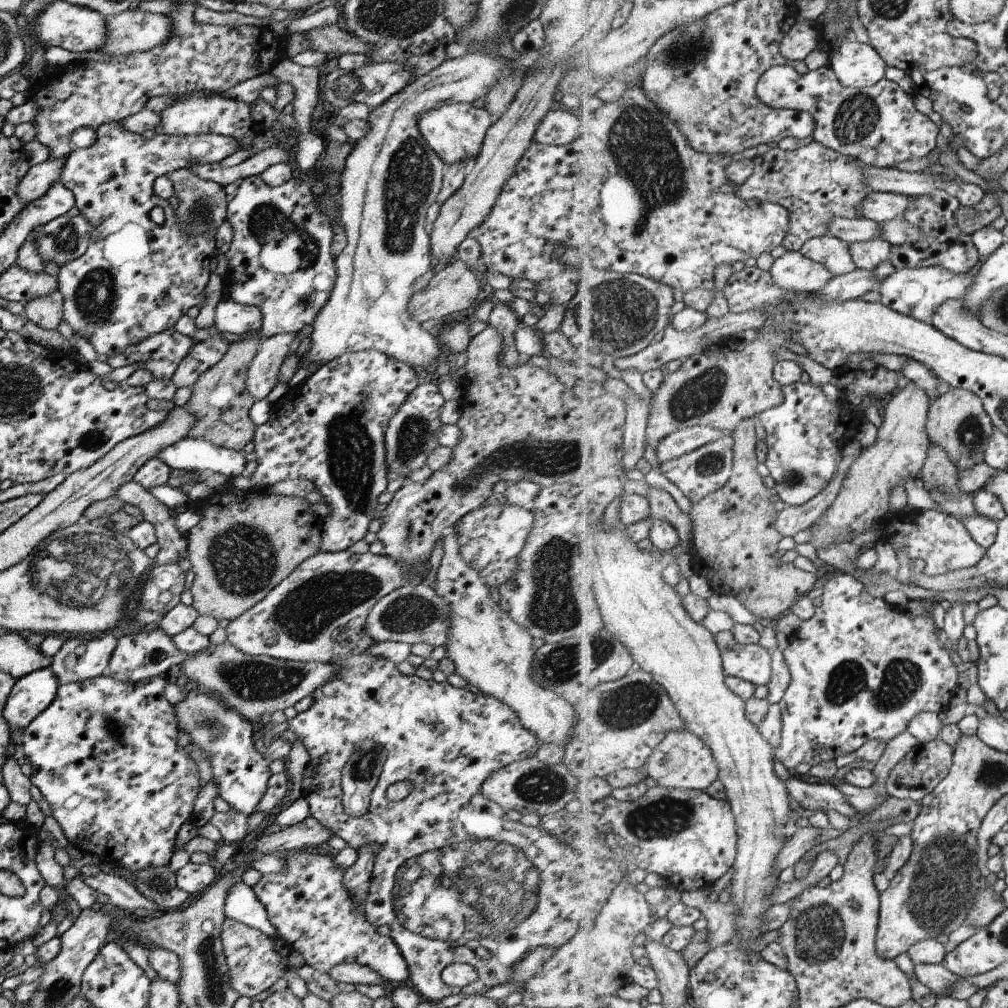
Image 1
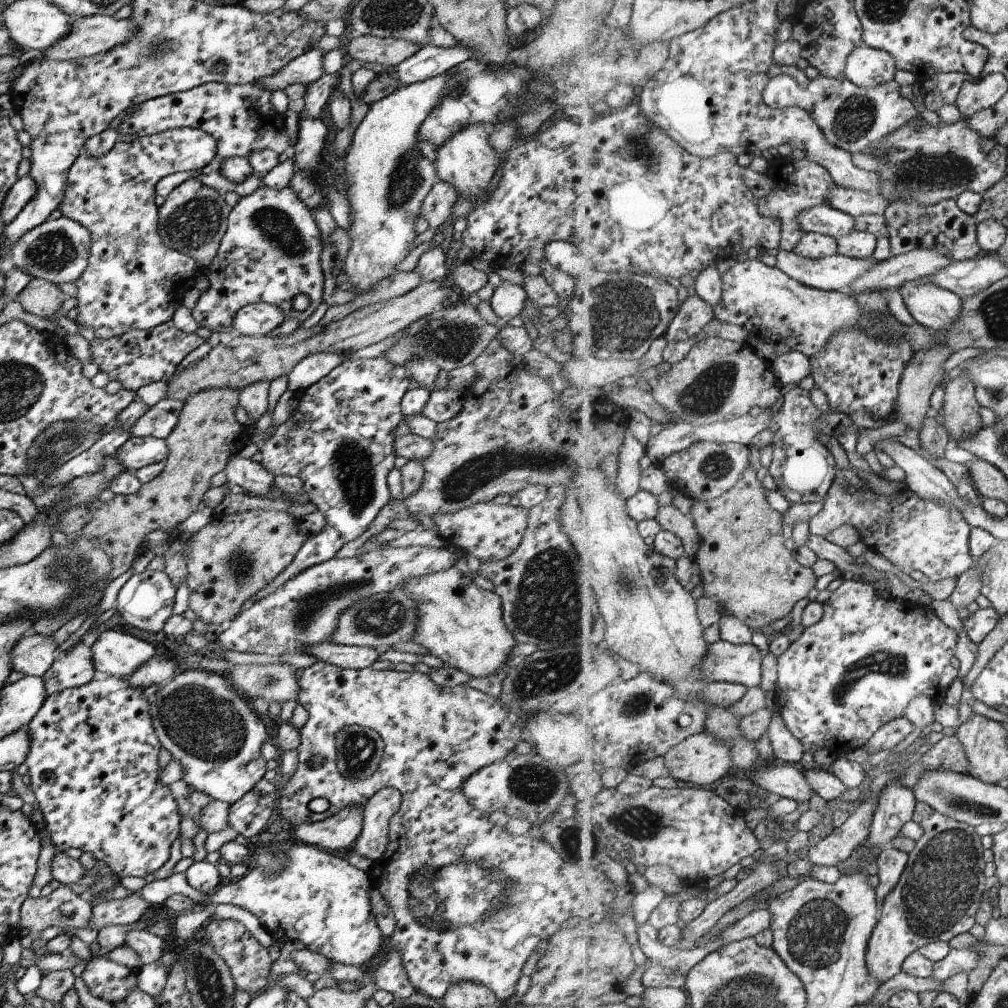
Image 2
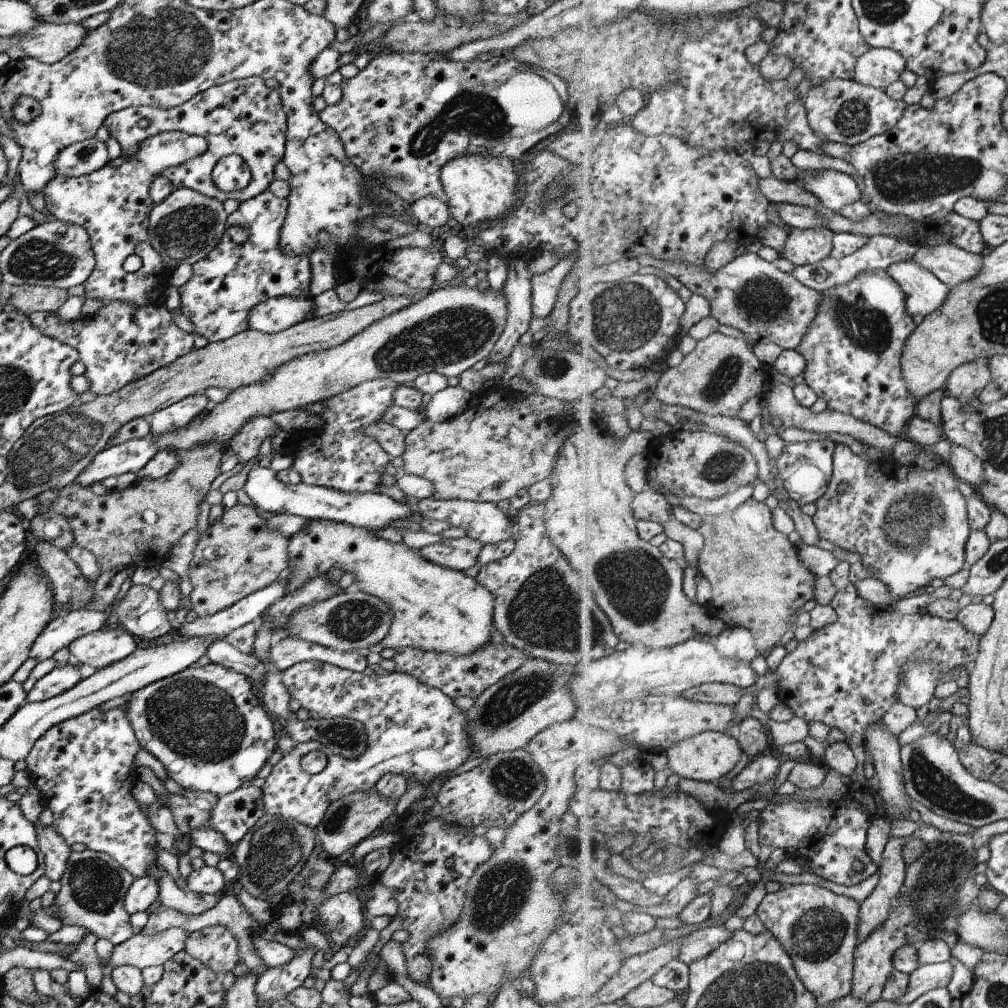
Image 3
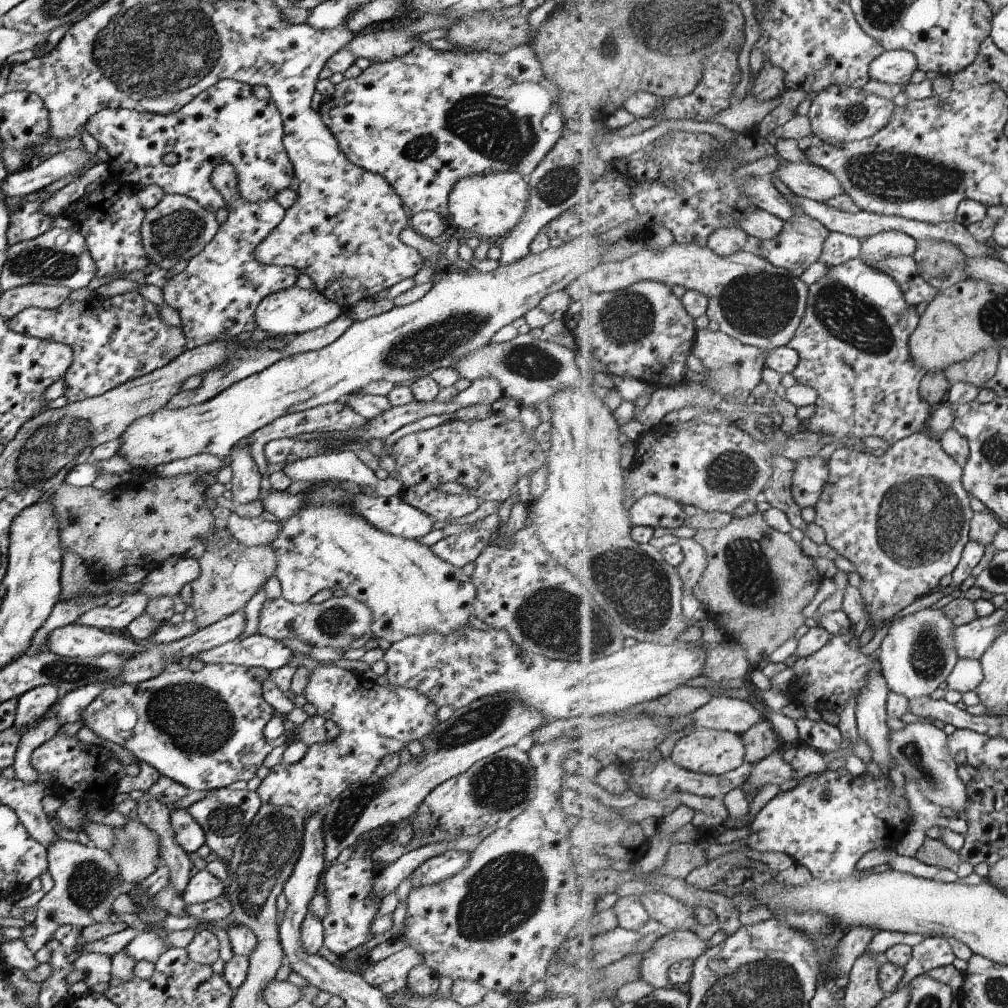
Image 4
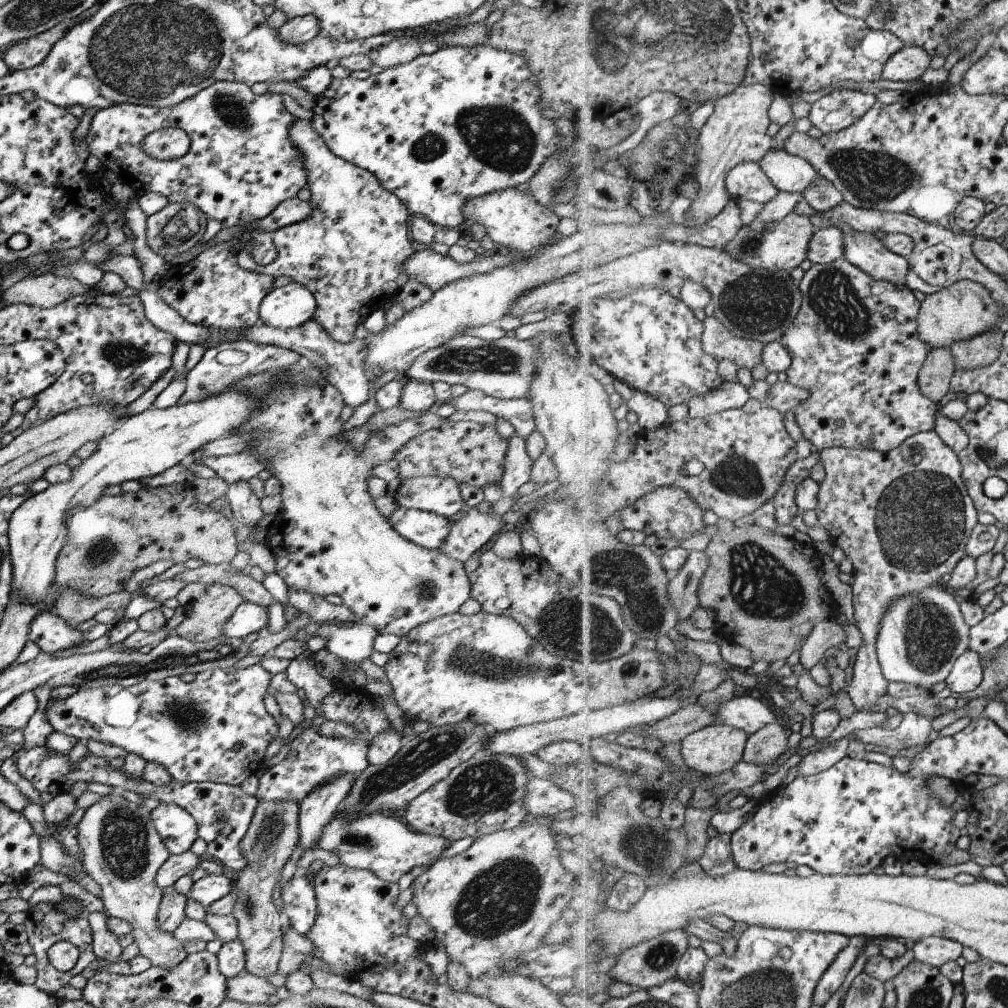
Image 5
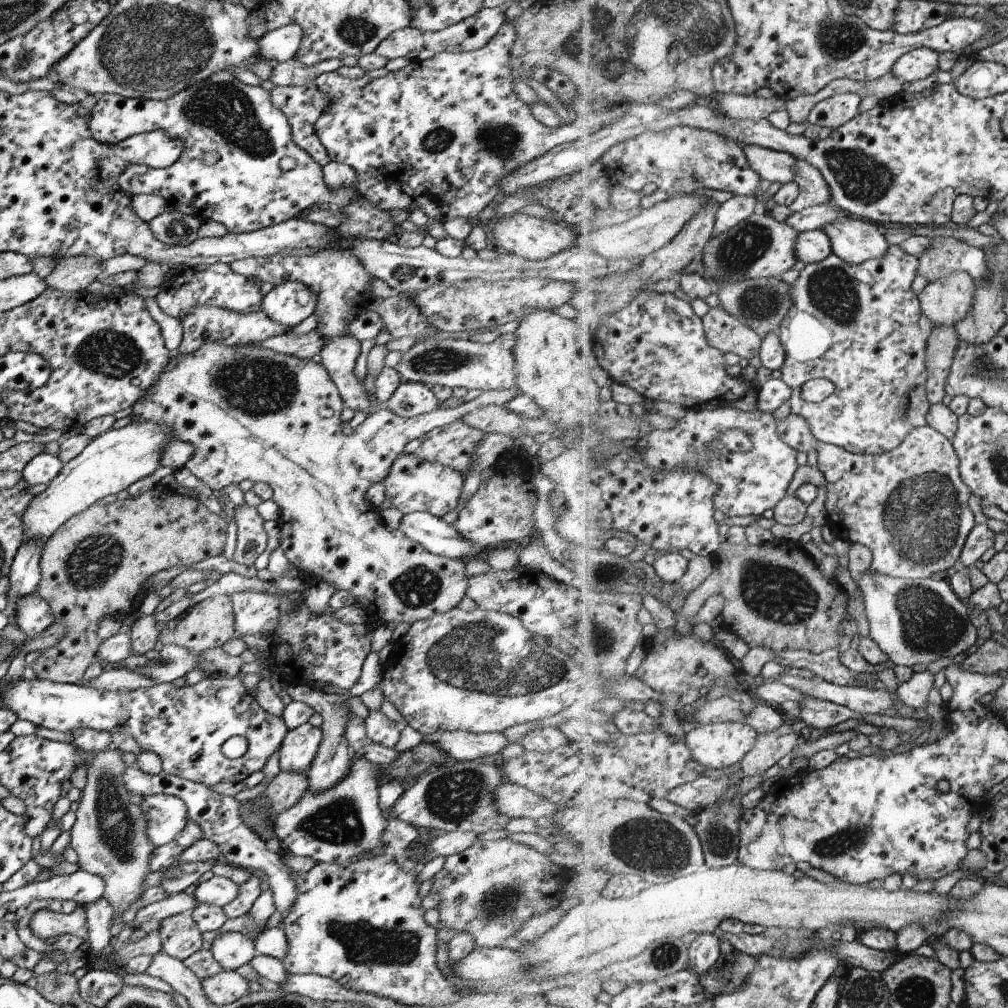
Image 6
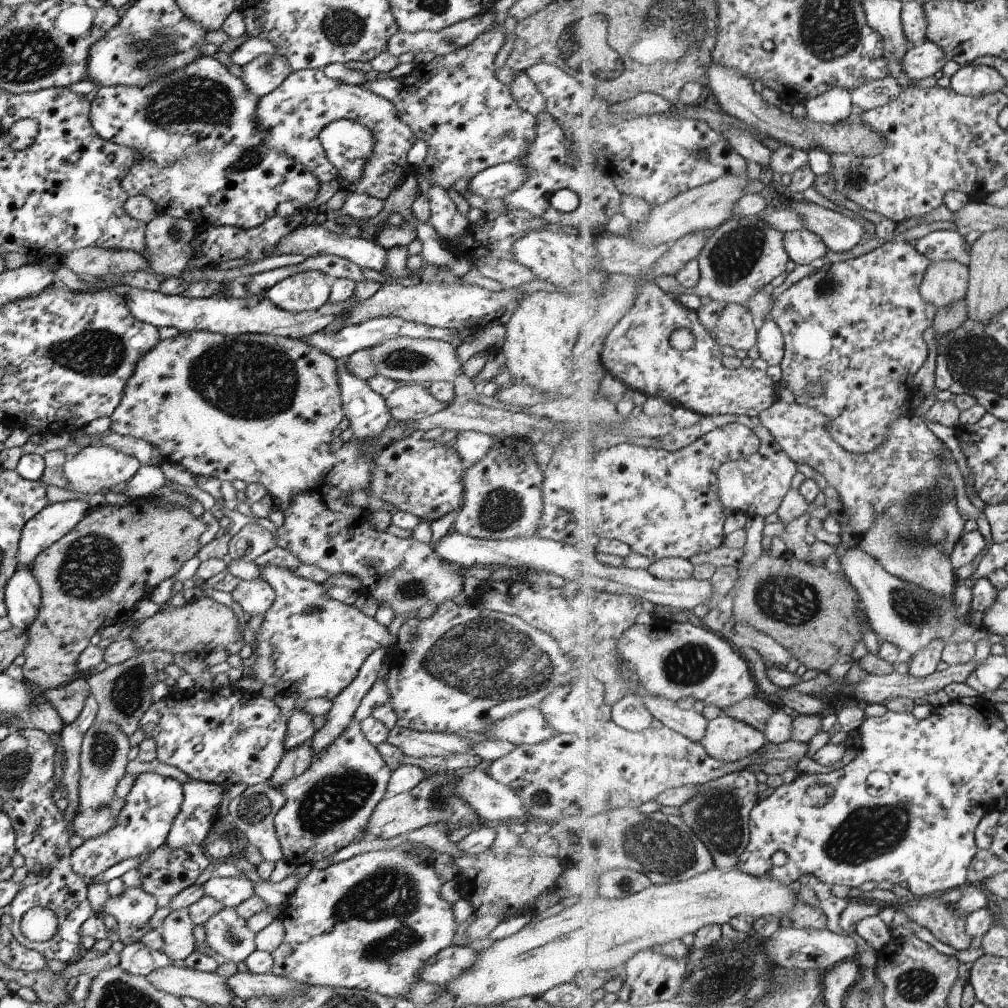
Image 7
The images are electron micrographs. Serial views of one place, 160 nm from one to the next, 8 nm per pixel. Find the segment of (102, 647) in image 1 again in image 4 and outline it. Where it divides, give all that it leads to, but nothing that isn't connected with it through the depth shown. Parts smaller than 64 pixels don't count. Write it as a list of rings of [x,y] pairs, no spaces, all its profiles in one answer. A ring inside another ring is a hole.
[[[51,684],[27,690],[17,699],[13,726],[19,729],[23,724],[32,724],[57,698],[57,688]]]

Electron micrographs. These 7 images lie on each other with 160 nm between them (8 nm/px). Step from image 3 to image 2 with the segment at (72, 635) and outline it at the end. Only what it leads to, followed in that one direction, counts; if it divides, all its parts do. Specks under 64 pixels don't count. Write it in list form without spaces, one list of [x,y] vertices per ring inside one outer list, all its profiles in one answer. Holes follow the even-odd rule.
[[[30,631],[15,640],[11,650],[11,670],[23,675],[41,677],[55,660],[57,644],[50,636],[40,636]]]

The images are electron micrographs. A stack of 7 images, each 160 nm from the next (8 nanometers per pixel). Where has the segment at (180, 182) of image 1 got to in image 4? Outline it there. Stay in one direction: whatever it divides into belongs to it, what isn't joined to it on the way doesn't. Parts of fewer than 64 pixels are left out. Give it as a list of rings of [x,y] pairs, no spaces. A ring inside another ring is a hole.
[[[164,194],[153,208],[145,211],[140,228],[143,250],[151,263],[166,272],[175,263],[187,261],[199,254],[218,228],[215,214],[202,208],[193,198],[181,194]]]

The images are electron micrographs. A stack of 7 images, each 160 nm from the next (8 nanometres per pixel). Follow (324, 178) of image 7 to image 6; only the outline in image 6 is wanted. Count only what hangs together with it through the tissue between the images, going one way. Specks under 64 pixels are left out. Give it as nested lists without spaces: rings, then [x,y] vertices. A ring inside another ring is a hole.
[[[308,80],[300,85],[289,85],[286,87],[274,86],[269,92],[270,103],[281,111],[281,114],[288,120],[291,140],[304,150],[321,168],[329,162],[328,154],[321,146],[319,139],[314,133],[314,122],[319,115],[329,106],[330,98],[324,95],[314,83],[314,80]]]

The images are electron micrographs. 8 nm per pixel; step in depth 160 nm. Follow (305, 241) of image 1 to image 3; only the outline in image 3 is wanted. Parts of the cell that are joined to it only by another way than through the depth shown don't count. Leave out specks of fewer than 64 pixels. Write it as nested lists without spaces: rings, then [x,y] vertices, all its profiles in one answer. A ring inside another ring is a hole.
[[[267,189],[249,200],[239,201],[237,210],[227,215],[225,227],[240,227],[246,232],[247,239],[241,244],[235,244],[225,232],[220,242],[217,242],[217,246],[205,258],[191,265],[193,270],[191,278],[185,282],[184,286],[176,288],[179,292],[181,314],[193,324],[192,333],[203,336],[207,343],[223,341],[245,330],[244,321],[247,318],[247,312],[255,304],[272,297],[281,298],[281,296],[312,298],[309,294],[311,271],[308,257],[285,256],[281,254],[281,248],[279,248],[279,232],[281,232],[285,214],[287,214],[287,200],[273,196]]]

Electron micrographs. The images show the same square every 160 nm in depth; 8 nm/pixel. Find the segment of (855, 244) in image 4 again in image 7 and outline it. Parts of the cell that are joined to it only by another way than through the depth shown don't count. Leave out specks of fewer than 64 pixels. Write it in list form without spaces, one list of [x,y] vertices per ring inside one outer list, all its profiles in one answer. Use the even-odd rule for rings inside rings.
[[[805,228],[786,232],[784,245],[796,264],[811,264],[813,260],[823,258],[830,250],[821,236]]]

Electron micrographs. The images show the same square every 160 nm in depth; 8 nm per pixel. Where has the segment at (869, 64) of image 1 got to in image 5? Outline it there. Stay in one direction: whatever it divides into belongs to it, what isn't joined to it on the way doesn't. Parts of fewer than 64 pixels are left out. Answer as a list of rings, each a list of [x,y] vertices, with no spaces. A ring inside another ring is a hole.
[[[904,47],[885,64],[882,79],[892,82],[919,81],[931,66],[931,57],[923,48]]]

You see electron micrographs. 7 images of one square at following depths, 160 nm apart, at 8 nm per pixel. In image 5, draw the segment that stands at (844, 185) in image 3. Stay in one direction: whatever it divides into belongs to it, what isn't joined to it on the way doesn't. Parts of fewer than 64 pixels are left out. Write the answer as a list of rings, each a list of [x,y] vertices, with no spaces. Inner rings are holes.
[[[773,150],[759,163],[776,188],[783,192],[803,193],[819,178],[820,173],[801,156],[787,150]]]

